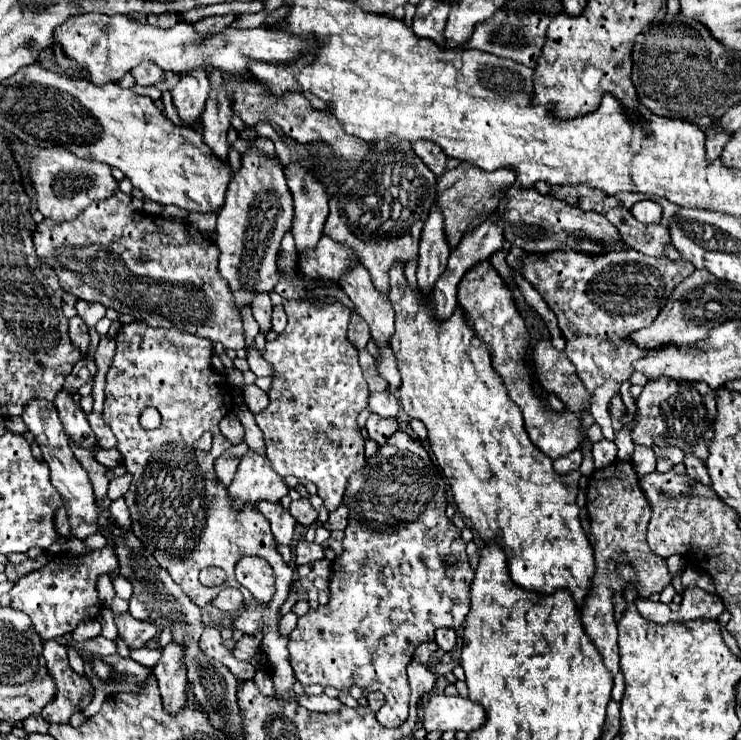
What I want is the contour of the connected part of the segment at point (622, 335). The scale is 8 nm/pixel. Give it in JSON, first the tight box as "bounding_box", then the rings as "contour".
{"bounding_box":[520,249,694,441],"contour":[[[634,249],[610,251],[604,255],[586,255],[580,251],[552,251],[548,255],[522,255],[520,271],[526,281],[544,297],[548,307],[556,313],[558,327],[566,339],[566,355],[574,363],[580,381],[586,391],[590,391],[590,411],[594,421],[602,427],[602,433],[608,441],[614,441],[614,429],[610,419],[610,399],[620,393],[622,381],[632,375],[632,363],[646,355],[646,351],[632,345],[626,337],[646,325],[650,325],[664,303],[670,299],[674,287],[694,271],[692,263],[670,261],[668,257],[650,257]]]}

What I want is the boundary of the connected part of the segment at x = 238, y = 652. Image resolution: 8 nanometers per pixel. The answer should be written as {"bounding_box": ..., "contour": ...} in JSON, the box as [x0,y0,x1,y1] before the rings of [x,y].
{"bounding_box":[232,635,260,661],"contour":[[[244,635],[232,649],[232,655],[240,661],[250,661],[260,649],[260,639],[260,635]]]}

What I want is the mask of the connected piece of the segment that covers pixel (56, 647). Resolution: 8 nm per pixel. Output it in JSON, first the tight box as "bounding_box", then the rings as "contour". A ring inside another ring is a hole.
{"bounding_box":[42,639,94,723],"contour":[[[54,639],[44,641],[44,651],[46,667],[56,683],[56,693],[54,699],[42,709],[42,717],[48,723],[68,723],[68,719],[84,711],[94,695],[94,689],[88,681],[86,675],[78,675],[70,665],[68,665],[68,655],[66,647]]]}

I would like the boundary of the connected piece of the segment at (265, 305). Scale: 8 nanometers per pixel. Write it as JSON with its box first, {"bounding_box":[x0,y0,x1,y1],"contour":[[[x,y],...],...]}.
{"bounding_box":[252,293,272,333],"contour":[[[260,293],[260,295],[256,295],[256,299],[252,301],[252,313],[254,313],[254,319],[258,321],[260,333],[268,333],[268,331],[272,329],[272,323],[270,323],[272,301],[270,301],[268,293]]]}

